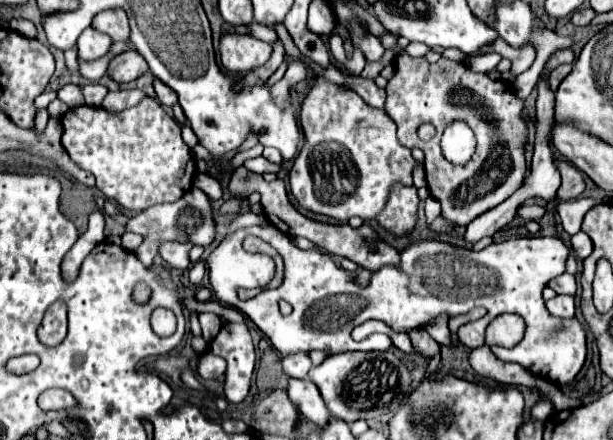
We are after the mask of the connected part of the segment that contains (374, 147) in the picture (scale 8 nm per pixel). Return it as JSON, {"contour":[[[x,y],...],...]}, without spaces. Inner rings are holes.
{"contour":[[[319,77],[315,87],[303,101],[301,127],[305,143],[291,167],[289,187],[293,197],[303,209],[333,217],[341,223],[347,223],[351,217],[361,217],[363,221],[371,221],[383,209],[389,195],[389,187],[393,183],[399,181],[403,185],[413,185],[411,171],[415,167],[415,159],[411,157],[411,151],[397,141],[395,123],[383,109],[367,105],[355,91],[345,91],[339,85]]]}

